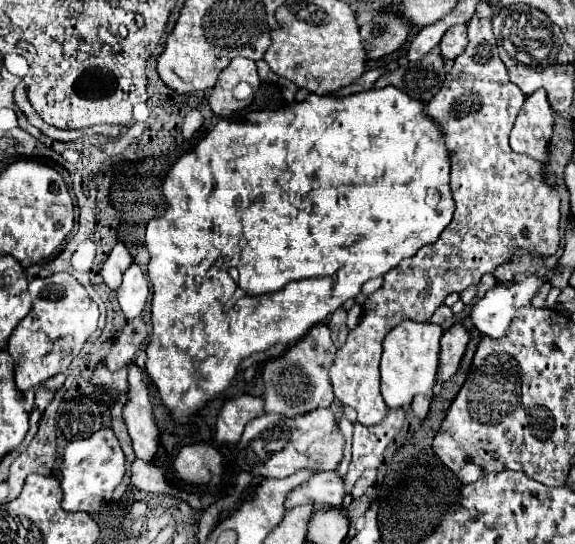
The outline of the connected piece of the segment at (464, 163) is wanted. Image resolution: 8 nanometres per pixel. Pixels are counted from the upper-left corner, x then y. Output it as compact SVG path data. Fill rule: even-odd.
M471 17L467 23L469 45L455 59L453 69L447 73L439 93L425 105L425 111L443 129L447 149L451 151L451 191L455 199L455 215L445 227L443 235L433 243L417 251L415 257L403 259L395 269L383 277L379 291L369 295L363 305L359 325L349 331L347 343L337 351L333 365L329 367L329 379L335 399L357 411L357 421L365 425L379 423L387 415L387 405L379 393L379 359L381 343L385 335L403 321L427 321L449 293L461 293L469 285L477 285L485 273L493 273L499 265L513 259L517 251L527 255L549 257L559 249L559 195L551 185L543 181L543 165L525 155L513 153L509 147L509 133L517 119L517 113L525 101L525 95L517 85L509 81L507 69L497 53L497 39L493 35L491 19Z

